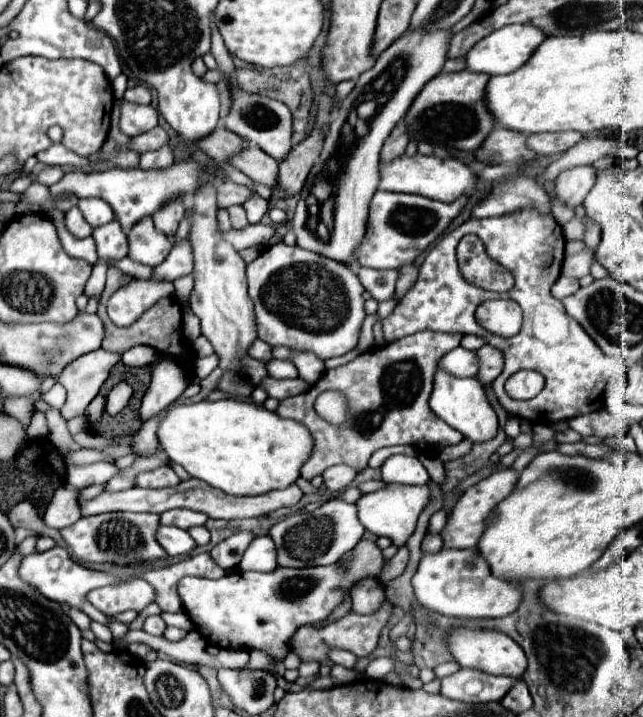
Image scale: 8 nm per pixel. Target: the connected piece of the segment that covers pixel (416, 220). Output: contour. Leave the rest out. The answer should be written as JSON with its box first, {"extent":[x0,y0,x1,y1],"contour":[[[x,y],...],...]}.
{"extent":[356,190,466,270],"contour":[[[378,190],[370,202],[366,232],[360,246],[356,248],[356,262],[360,266],[376,270],[414,264],[414,260],[450,226],[450,222],[462,212],[464,206],[466,198],[458,198],[452,204],[444,204],[424,196]]]}

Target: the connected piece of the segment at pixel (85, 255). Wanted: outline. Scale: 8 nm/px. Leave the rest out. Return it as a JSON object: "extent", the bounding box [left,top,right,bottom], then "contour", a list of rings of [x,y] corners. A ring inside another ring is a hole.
{"extent":[46,210,98,264],"contour":[[[50,210],[50,212],[46,212],[46,214],[50,214],[50,220],[56,224],[58,236],[60,236],[60,242],[62,242],[64,250],[68,250],[68,254],[72,254],[74,258],[82,258],[82,260],[86,260],[86,262],[90,262],[90,264],[96,264],[98,254],[96,254],[96,244],[94,244],[94,240],[92,240],[90,236],[84,238],[84,240],[74,238],[74,236],[64,228],[64,224],[60,222],[60,214],[62,214],[62,212]]]}

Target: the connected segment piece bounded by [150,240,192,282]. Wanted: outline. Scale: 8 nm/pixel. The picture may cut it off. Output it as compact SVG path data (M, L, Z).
M184 240L184 242L176 244L172 248L172 252L168 254L168 258L162 264L158 264L154 268L150 280L154 280L154 282L174 282L176 278L182 278L190 272L192 272L192 248Z

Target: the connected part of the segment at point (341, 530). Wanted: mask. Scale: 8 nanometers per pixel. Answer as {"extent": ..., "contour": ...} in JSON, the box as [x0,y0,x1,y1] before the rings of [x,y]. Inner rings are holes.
{"extent":[270,498,366,568],"contour":[[[332,498],[310,514],[294,514],[274,524],[270,528],[270,538],[276,544],[280,566],[306,568],[338,562],[346,552],[350,552],[360,542],[364,532],[366,528],[358,520],[356,504],[348,504],[342,498]]]}

